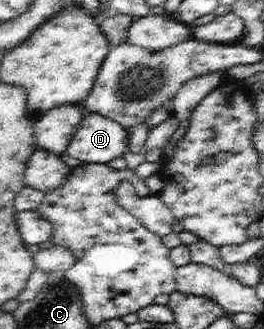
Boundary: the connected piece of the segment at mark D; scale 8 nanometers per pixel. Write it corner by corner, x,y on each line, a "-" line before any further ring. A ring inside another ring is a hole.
100,113
85,116
68,153
83,163
108,164
132,147
131,129

